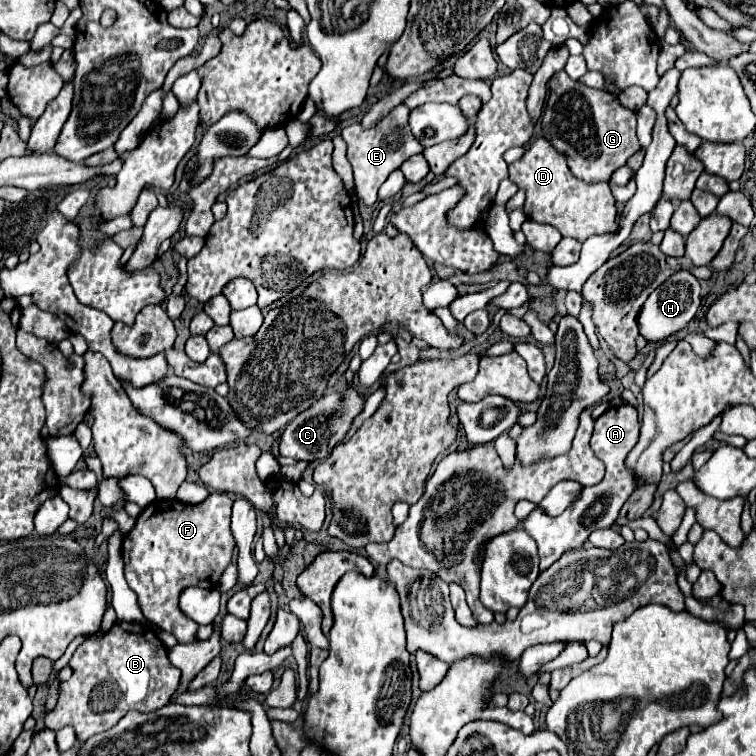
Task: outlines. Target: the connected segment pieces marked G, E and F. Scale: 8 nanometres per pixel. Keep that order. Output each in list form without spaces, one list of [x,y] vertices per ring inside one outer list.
[[[565,70],[557,72],[549,80],[553,94],[547,96],[545,110],[541,116],[543,136],[567,156],[571,172],[585,182],[609,182],[611,174],[625,166],[627,158],[633,156],[641,146],[635,134],[637,114],[625,108],[619,98],[607,90],[595,90],[567,76]]]
[[[399,104],[373,128],[363,128],[359,122],[355,122],[341,130],[341,136],[347,142],[347,160],[355,176],[355,192],[367,206],[373,206],[377,202],[377,190],[393,170],[401,168],[407,158],[425,150],[409,130],[409,112],[411,110],[405,104]]]
[[[213,492],[201,504],[155,500],[141,512],[137,524],[123,540],[125,580],[137,594],[143,616],[165,632],[171,632],[179,642],[195,640],[195,632],[199,628],[181,612],[181,592],[189,586],[217,588],[223,570],[233,560],[235,540],[229,526],[231,504],[233,500],[223,496],[223,492]]]

